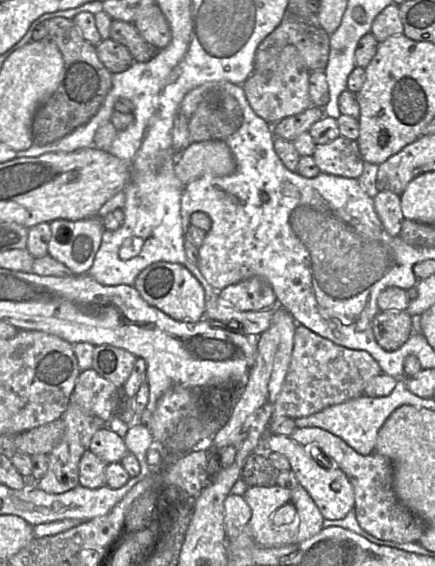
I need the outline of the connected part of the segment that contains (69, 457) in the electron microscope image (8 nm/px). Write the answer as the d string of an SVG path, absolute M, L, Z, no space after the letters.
M69 403L61 417L64 423L64 433L59 443L47 455L49 459L46 474L36 483L36 488L49 494L62 494L79 485L79 461L82 455L89 451L93 435L107 426L99 417L85 413L78 405Z

